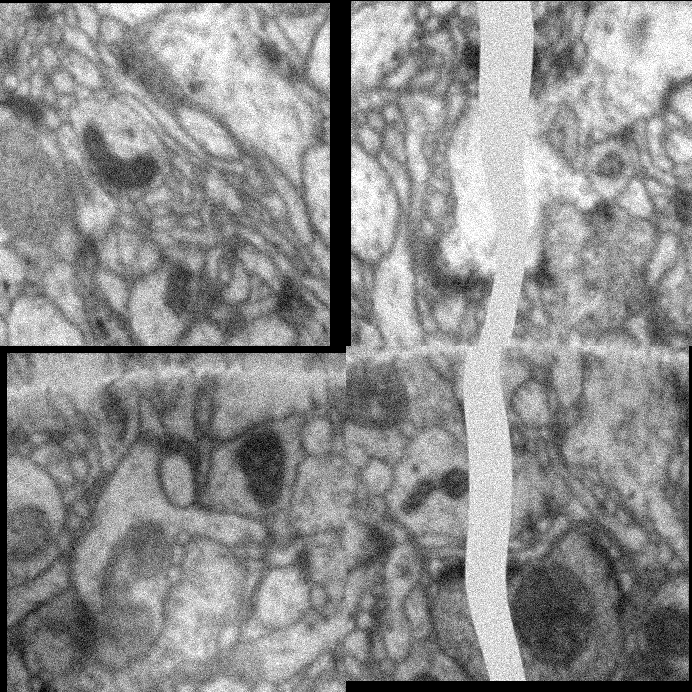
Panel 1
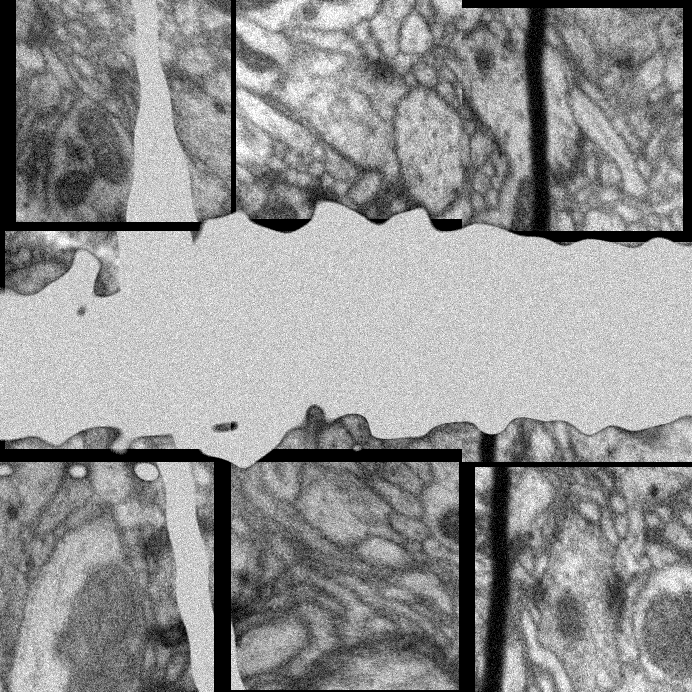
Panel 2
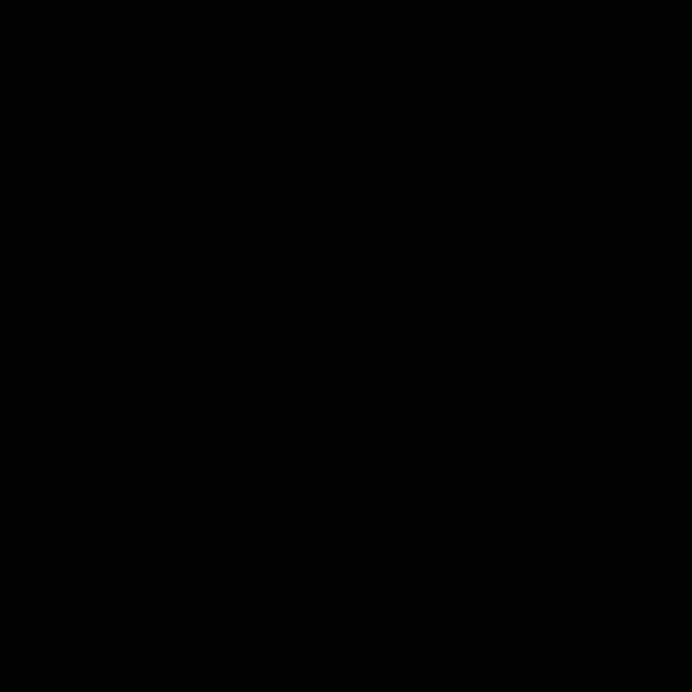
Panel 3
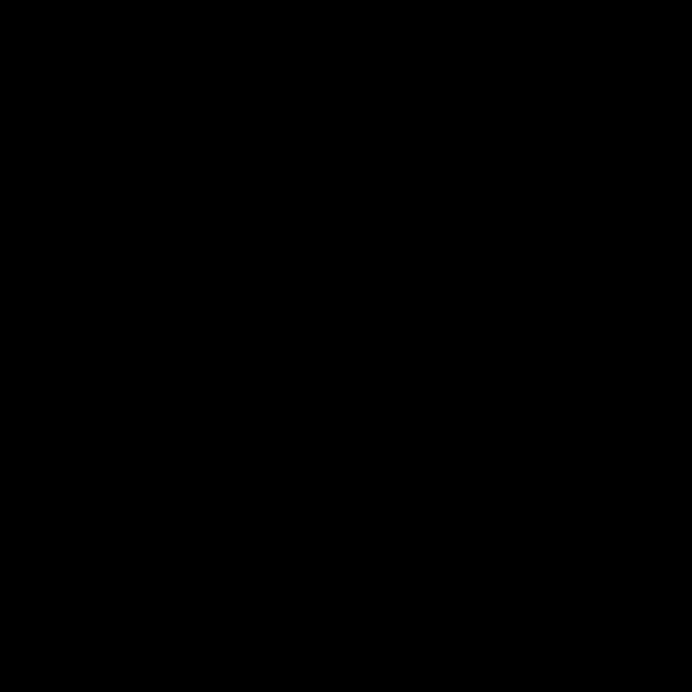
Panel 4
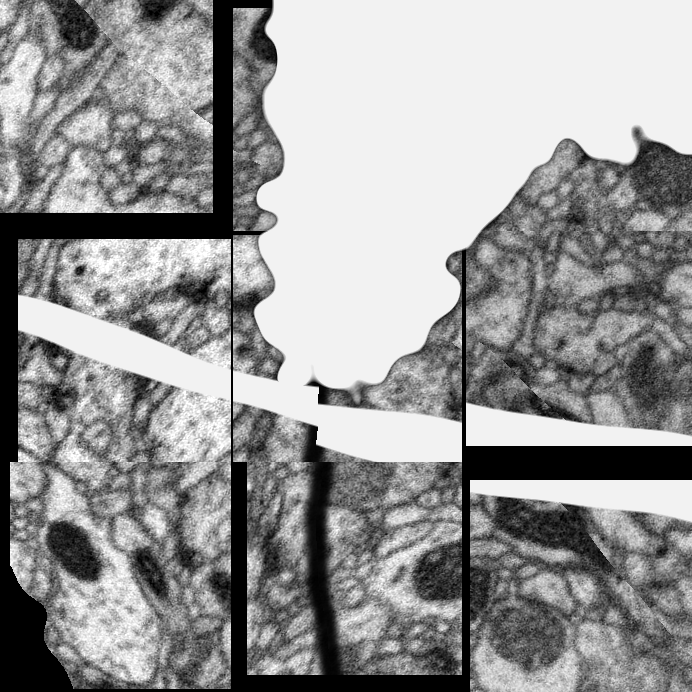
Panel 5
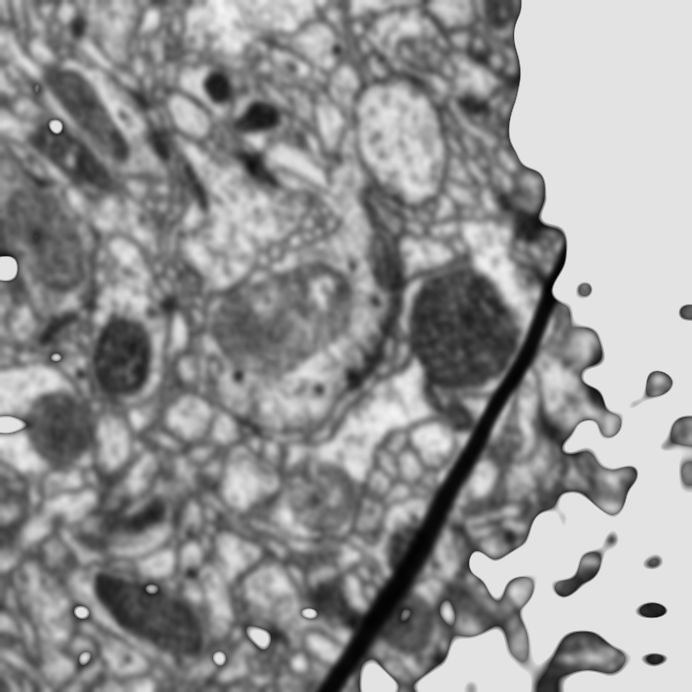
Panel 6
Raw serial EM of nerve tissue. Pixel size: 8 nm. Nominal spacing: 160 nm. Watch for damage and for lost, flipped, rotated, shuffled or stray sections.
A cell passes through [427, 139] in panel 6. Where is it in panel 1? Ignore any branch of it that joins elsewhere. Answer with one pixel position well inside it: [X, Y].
[361, 207]

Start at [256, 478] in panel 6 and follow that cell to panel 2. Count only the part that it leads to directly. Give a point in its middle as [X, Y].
[344, 504]

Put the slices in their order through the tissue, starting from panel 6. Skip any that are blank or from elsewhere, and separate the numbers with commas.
6, 5, 2, 1

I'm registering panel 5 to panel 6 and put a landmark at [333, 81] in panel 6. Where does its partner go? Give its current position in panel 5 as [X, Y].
[158, 499]

